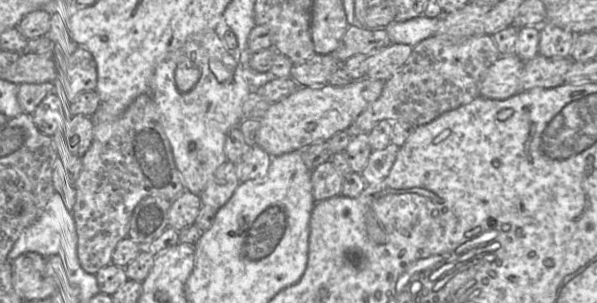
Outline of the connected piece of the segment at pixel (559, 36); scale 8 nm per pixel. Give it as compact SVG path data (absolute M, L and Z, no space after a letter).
M545 22L540 26L539 55L570 58L575 34Z

